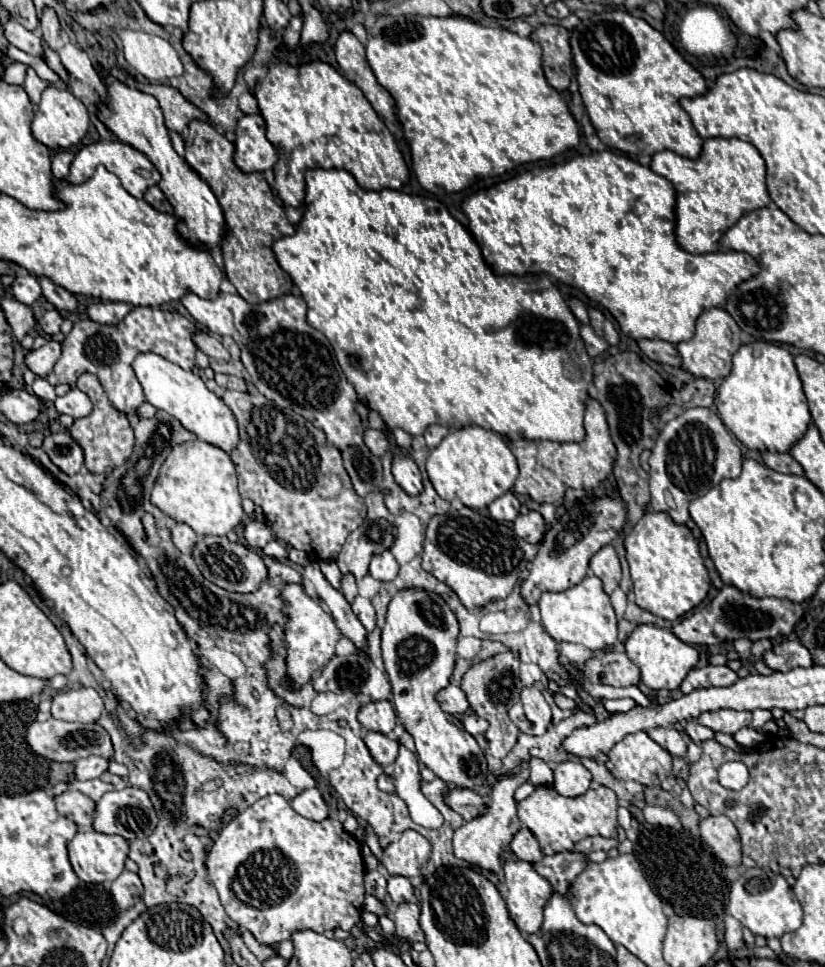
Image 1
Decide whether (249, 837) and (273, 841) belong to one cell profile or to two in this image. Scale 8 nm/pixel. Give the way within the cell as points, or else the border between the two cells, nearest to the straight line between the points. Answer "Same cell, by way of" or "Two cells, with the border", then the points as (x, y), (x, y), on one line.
Same cell, by way of (261, 842)

